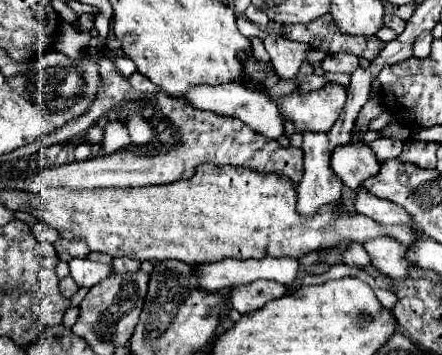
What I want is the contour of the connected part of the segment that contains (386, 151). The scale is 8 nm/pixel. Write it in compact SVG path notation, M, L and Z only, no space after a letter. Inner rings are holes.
M378 138L372 142L372 150L380 162L388 160L388 158L398 158L402 152L402 146L404 146L404 142L396 140L396 138Z

